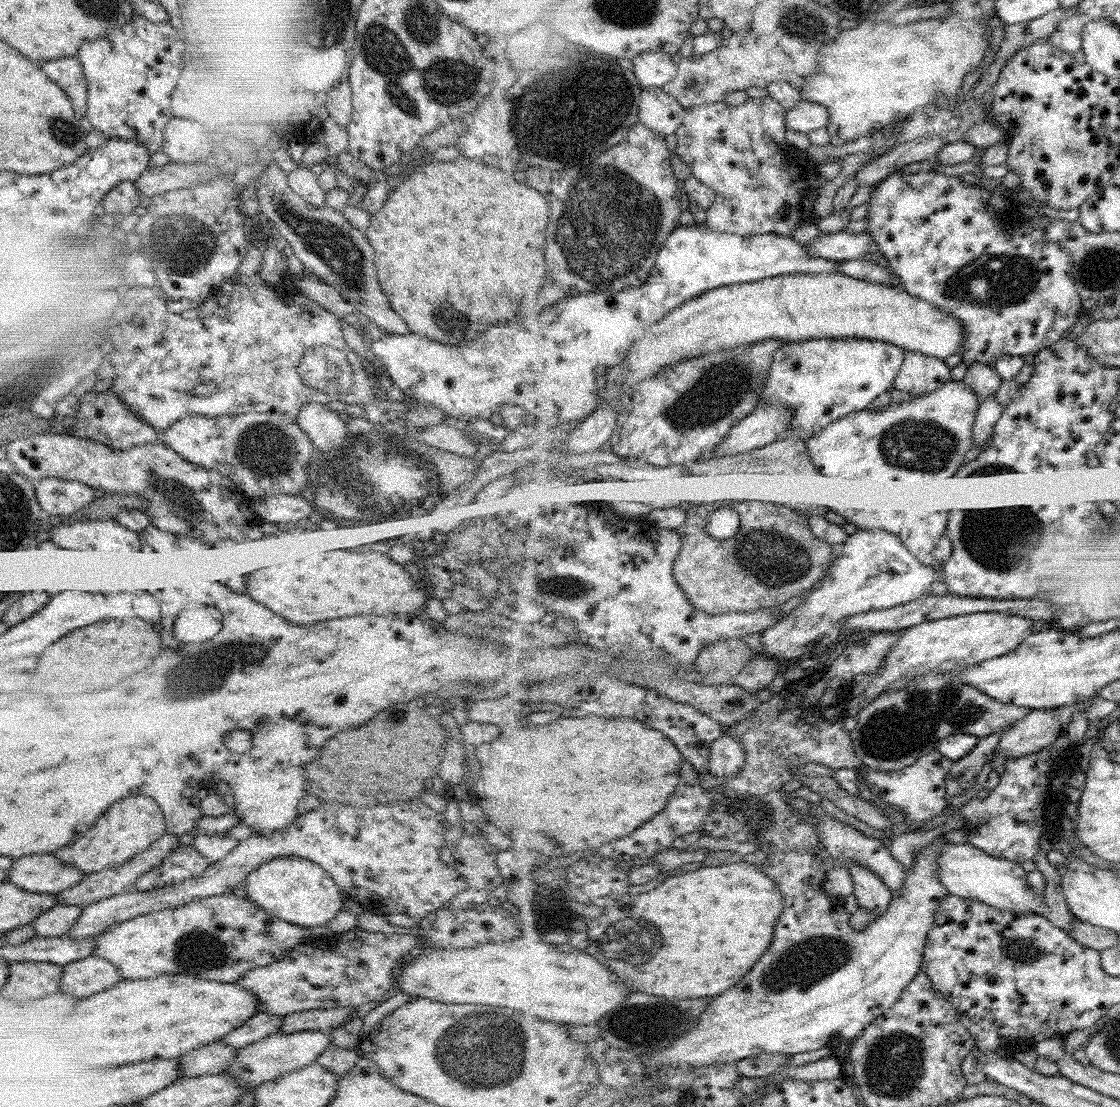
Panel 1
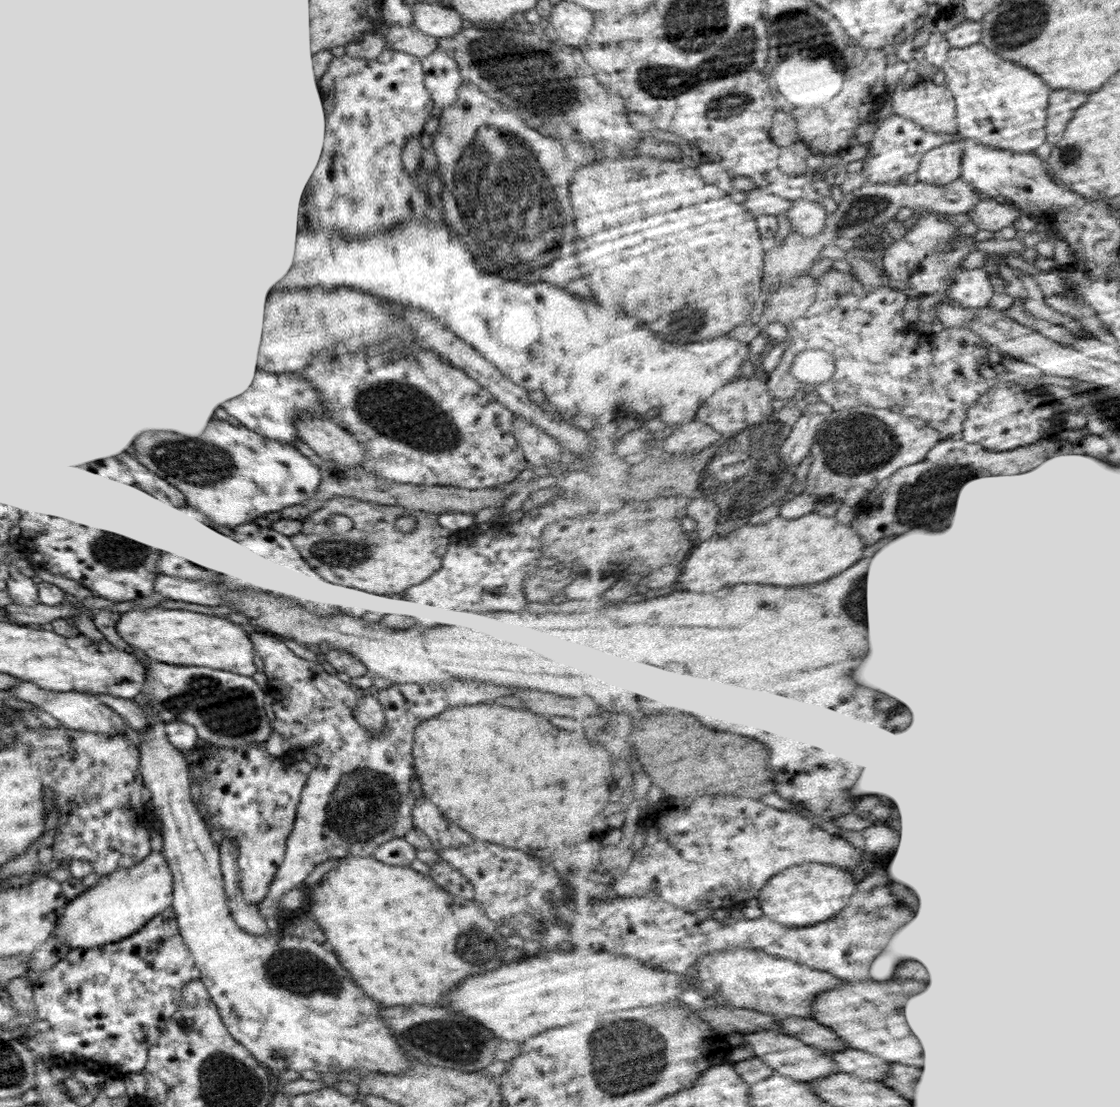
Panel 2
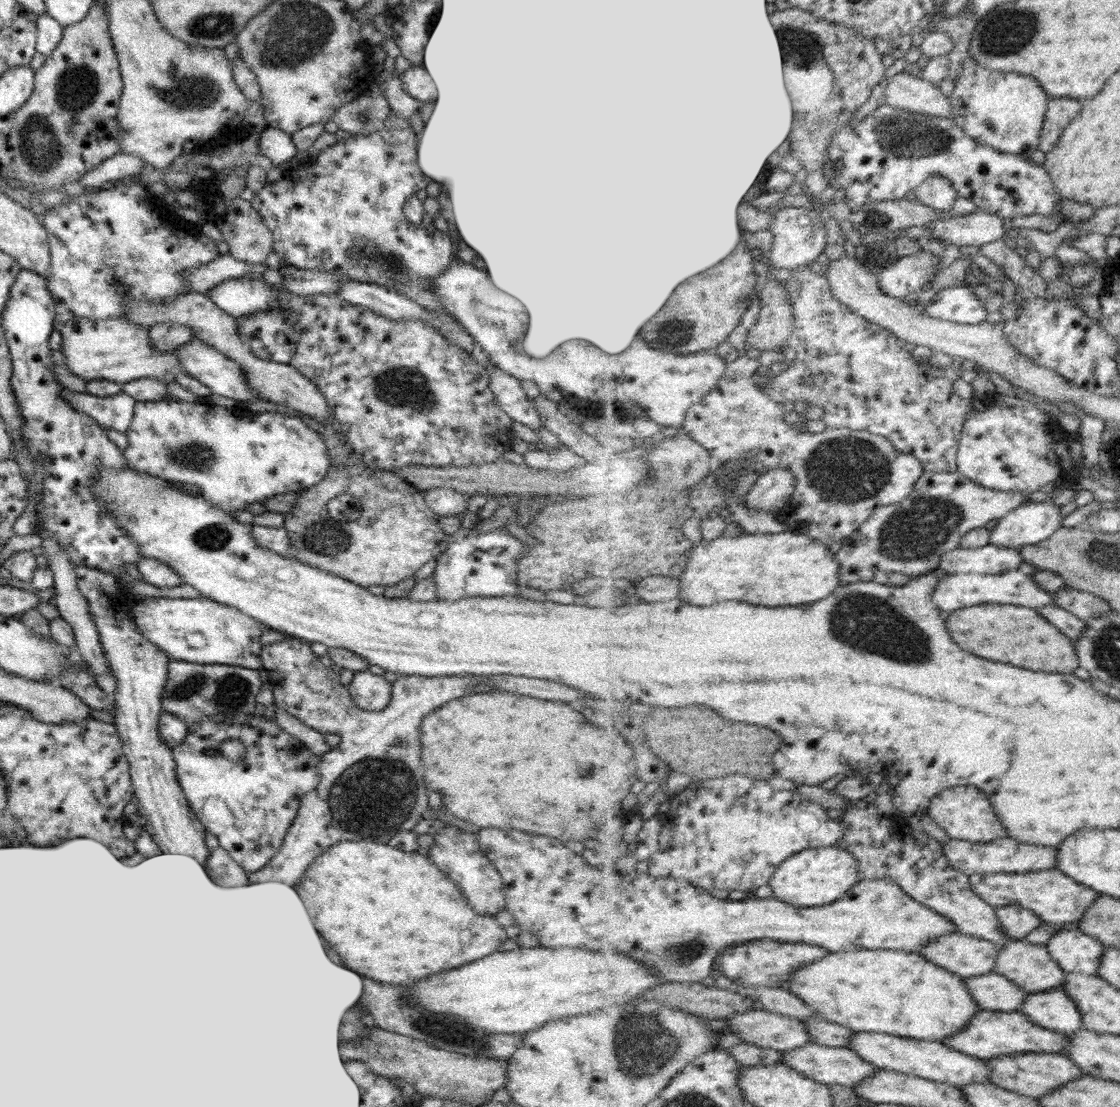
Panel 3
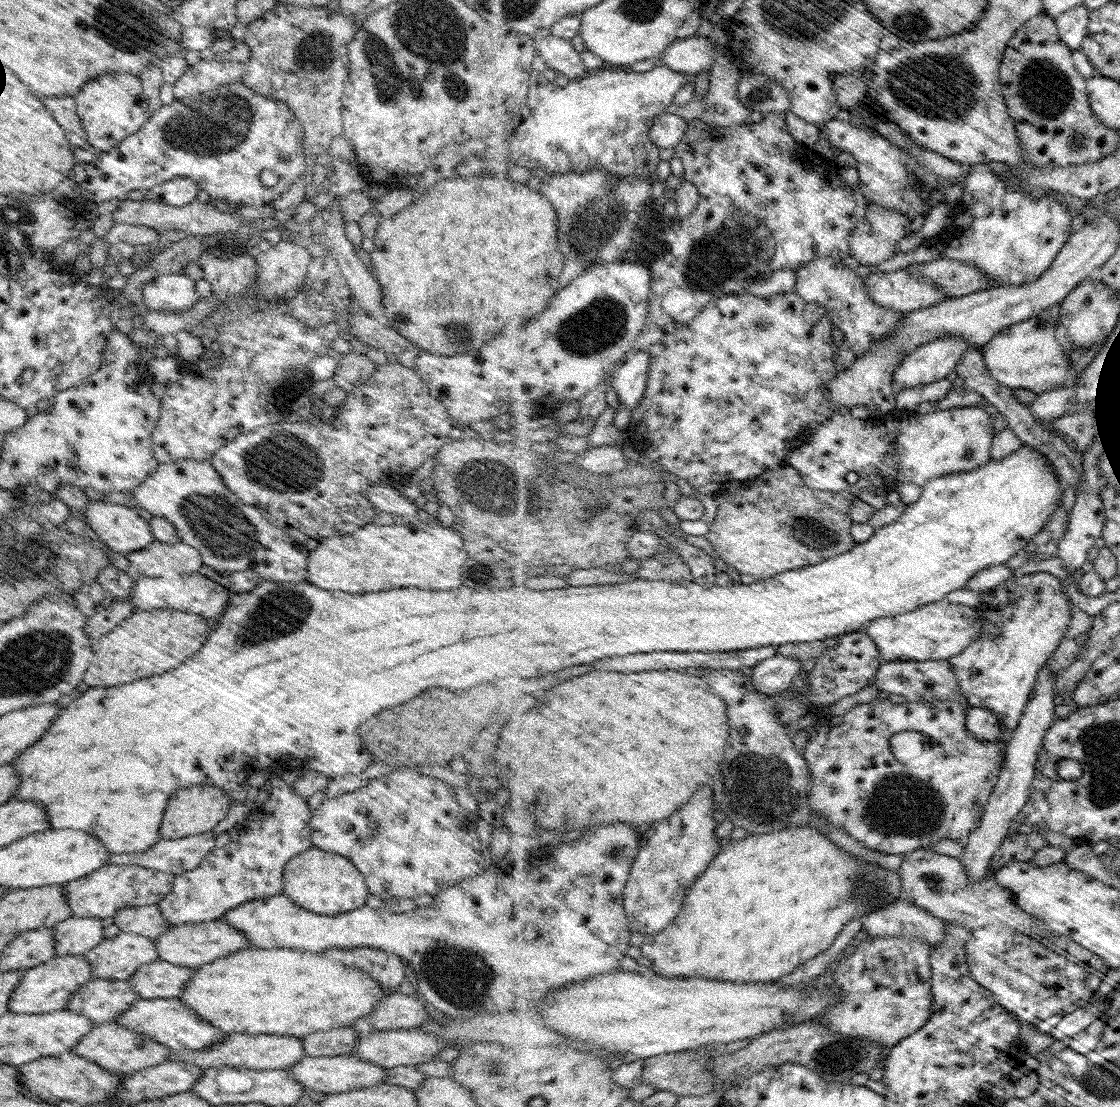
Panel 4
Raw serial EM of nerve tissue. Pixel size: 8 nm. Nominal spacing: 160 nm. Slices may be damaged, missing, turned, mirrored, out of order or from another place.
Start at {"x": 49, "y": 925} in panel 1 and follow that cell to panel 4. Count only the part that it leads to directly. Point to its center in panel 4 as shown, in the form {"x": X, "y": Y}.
{"x": 144, "y": 920}

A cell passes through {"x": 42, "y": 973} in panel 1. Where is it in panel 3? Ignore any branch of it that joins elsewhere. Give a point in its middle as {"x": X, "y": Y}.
{"x": 1028, "y": 965}

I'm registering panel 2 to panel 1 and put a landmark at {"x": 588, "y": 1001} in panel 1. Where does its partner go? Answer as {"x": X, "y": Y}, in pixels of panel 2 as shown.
{"x": 527, "y": 1010}

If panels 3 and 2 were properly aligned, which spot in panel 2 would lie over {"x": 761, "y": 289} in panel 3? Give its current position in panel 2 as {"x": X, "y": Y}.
{"x": 764, "y": 274}

